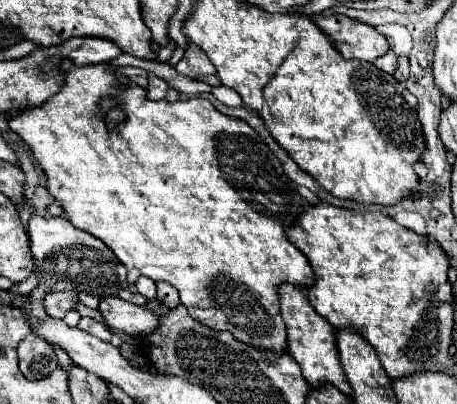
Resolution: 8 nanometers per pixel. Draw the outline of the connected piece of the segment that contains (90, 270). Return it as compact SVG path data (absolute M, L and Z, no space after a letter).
M32 215L28 221L28 237L30 237L30 251L34 259L34 271L40 273L38 287L28 295L26 307L22 313L34 315L36 319L46 319L44 297L50 291L76 291L88 293L96 297L116 295L120 289L128 287L126 281L126 267L110 255L110 249L104 243L98 243L92 235L78 231L66 217L50 217L44 219L40 215Z

